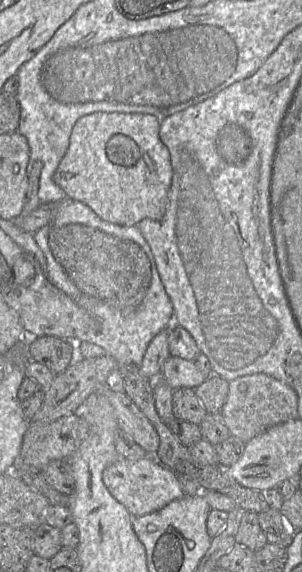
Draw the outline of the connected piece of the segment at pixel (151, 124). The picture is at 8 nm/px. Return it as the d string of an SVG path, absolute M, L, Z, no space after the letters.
M94 112L80 117L72 128L67 151L53 176L54 182L67 198L87 205L107 222L135 226L143 219L162 219L173 169L170 153L159 138L160 121L158 117L140 113Z

